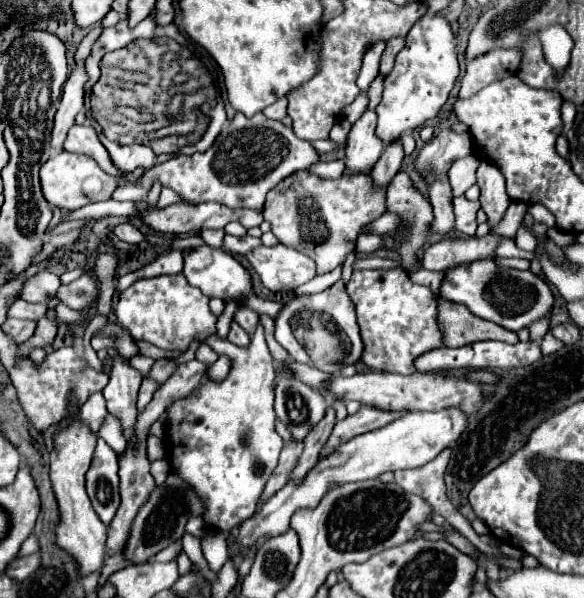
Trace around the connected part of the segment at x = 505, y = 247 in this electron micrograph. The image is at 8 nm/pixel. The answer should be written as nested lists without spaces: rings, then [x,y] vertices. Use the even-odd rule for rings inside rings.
[[[504,239],[504,241],[498,245],[496,255],[500,255],[500,257],[518,257],[518,259],[526,259],[526,261],[532,261],[532,259],[536,257],[536,253],[532,253],[532,251],[522,251],[522,249],[518,249],[512,239]]]

